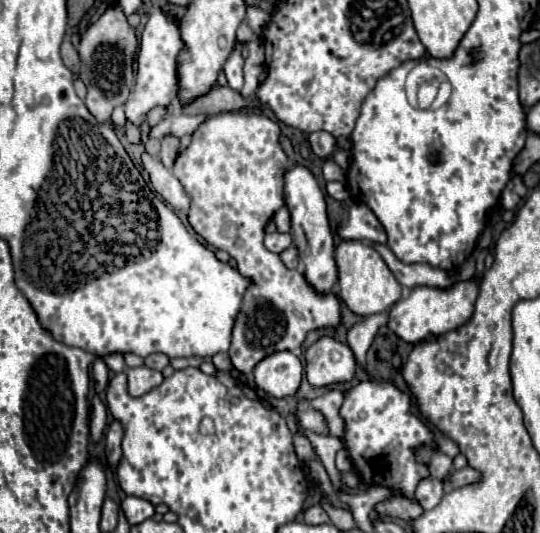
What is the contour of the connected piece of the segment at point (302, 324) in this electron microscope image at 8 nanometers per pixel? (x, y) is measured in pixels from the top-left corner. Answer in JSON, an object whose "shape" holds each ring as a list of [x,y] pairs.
{"shape":[[[232,110],[210,116],[192,134],[192,142],[184,154],[178,156],[174,164],[174,176],[184,186],[190,196],[188,222],[198,236],[202,236],[210,246],[226,250],[238,264],[238,272],[250,280],[242,296],[242,306],[232,328],[230,360],[244,372],[252,374],[254,366],[268,354],[278,350],[298,350],[304,342],[308,330],[316,328],[336,328],[340,324],[340,302],[334,294],[316,294],[304,280],[300,270],[290,270],[282,264],[278,254],[272,254],[264,246],[264,226],[274,216],[278,208],[284,206],[284,170],[288,168],[288,158],[278,142],[280,128],[266,114]]]}

